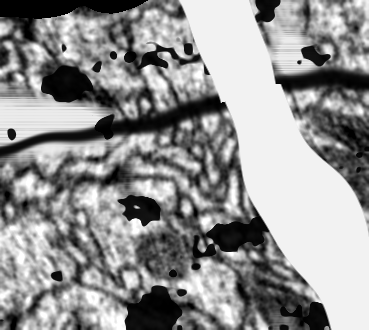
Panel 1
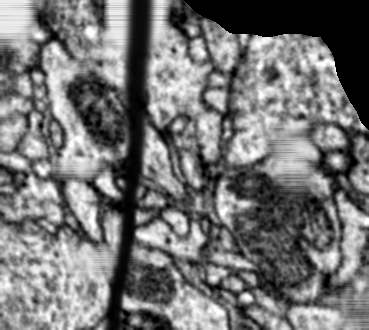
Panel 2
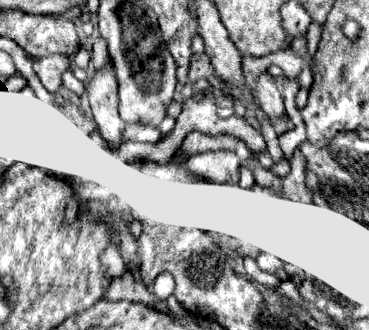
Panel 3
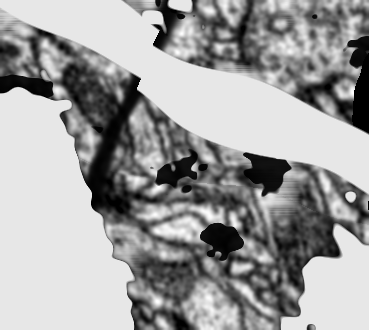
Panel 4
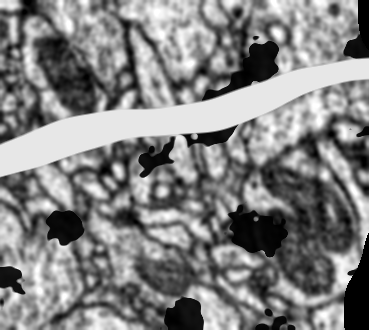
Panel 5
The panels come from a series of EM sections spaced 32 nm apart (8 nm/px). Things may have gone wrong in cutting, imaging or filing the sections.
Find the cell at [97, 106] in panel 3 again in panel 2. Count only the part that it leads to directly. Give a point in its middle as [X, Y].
[82, 199]

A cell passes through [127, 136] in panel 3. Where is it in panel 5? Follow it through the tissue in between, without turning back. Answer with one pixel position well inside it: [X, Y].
[88, 181]

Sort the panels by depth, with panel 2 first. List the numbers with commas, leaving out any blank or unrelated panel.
2, 4, 5, 1, 3

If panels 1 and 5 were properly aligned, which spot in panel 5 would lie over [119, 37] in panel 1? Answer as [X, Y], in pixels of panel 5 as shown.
[110, 2]

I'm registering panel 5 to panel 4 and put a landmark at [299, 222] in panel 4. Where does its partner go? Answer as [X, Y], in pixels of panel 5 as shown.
[291, 221]

